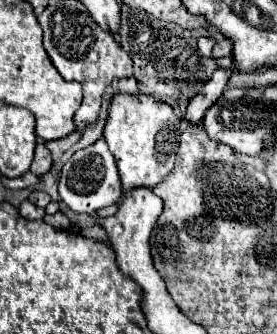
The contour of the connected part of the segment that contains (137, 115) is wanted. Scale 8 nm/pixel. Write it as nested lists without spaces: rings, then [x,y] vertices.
[[[137,92],[135,96],[131,94],[113,96],[103,134],[111,154],[115,156],[121,176],[121,186],[125,192],[141,186],[155,188],[159,182],[163,182],[169,176],[179,146],[179,134],[181,134],[179,124],[181,124],[179,110],[161,104],[161,100],[153,96],[141,92]]]

